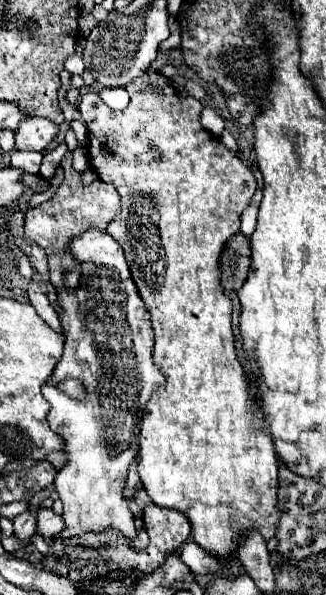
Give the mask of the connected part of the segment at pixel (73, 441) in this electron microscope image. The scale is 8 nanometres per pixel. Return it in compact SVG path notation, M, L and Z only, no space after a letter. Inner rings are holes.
M89 229L89 231L85 231L81 237L77 237L77 239L71 241L69 251L71 251L71 255L77 257L79 263L81 263L81 285L75 289L75 293L57 289L57 293L59 293L59 307L61 307L61 315L59 315L59 317L61 317L61 325L63 325L63 333L65 333L65 349L63 349L63 357L61 357L61 361L57 363L57 367L55 367L49 383L43 387L43 397L45 397L45 399L49 401L49 405L51 405L49 415L47 415L49 427L63 437L63 441L65 441L65 449L63 449L63 451L67 453L67 465L65 465L65 467L57 473L57 477L55 477L55 489L57 489L57 493L59 493L59 499L63 501L63 521L65 521L65 527L63 527L61 533L55 533L55 535L51 535L51 537L53 537L53 539L73 539L73 537L81 537L81 535L85 535L85 533L103 533L105 529L115 527L117 531L121 531L121 535L123 535L127 541L133 541L133 539L137 537L135 517L131 515L131 511L129 511L129 507L127 507L127 503L125 503L125 499L123 499L123 487L125 487L125 481L127 481L127 469L129 469L131 461L135 459L135 455L137 455L137 451L139 451L139 427L141 427L143 407L145 407L145 403L151 399L153 391L165 383L165 377L163 377L163 373L159 371L159 367L155 367L155 363L153 363L153 359L151 359L151 347L153 347L151 315L149 315L149 311L147 311L147 307L145 307L145 303L143 303L143 299L141 299L141 295L139 295L139 289L137 289L133 277L131 277L131 271L129 271L129 265L127 265L127 259L125 259L125 251L121 249L121 245L119 245L111 235L101 233L101 231L97 231L97 229ZM67 377L75 377L75 379L81 379L81 381L85 383L85 393L87 393L87 395L85 395L85 401L77 403L75 399L65 397L65 395L57 389L55 383L59 383L59 381L63 381L63 379L67 379Z

